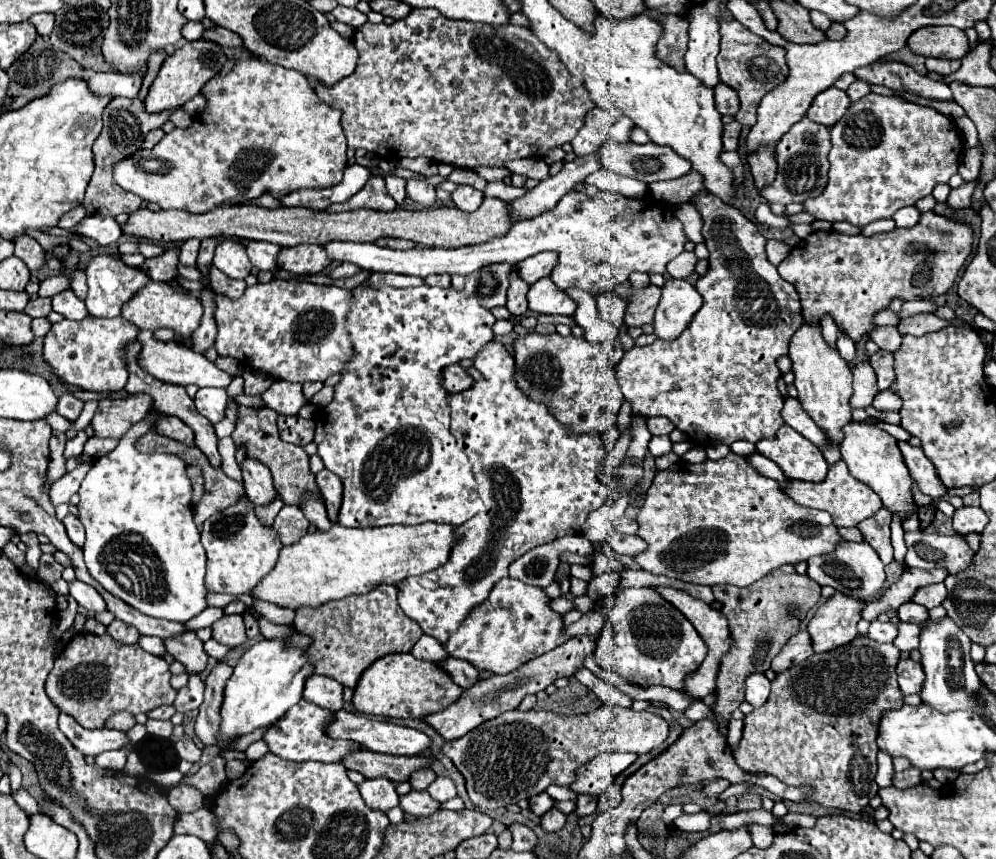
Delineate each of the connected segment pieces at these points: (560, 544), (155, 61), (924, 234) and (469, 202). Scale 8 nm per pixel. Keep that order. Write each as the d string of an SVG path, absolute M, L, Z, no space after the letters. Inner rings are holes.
M572 535L572 537L562 537L554 543L534 547L530 553L524 553L520 559L516 559L510 565L510 577L518 581L526 581L528 585L548 587L554 581L554 575L560 563L558 557L564 551L590 555L594 551L594 545L582 535Z
M163 50L153 52L150 55L148 61L148 73L143 80L142 87L138 94L138 98L142 101L145 99L150 85L152 84L152 81L156 78L156 75L158 74L158 71L160 70L160 67L162 66L162 63L164 62L166 57L167 54Z
M928 211L912 229L894 229L872 237L842 235L834 229L814 231L790 251L778 265L778 273L796 287L808 325L820 327L822 317L830 315L838 329L860 343L876 329L872 317L892 299L932 299L946 293L970 251L972 233L964 223Z
M458 185L458 189L452 193L452 201L462 211L476 211L482 203L482 191L476 191L470 185Z

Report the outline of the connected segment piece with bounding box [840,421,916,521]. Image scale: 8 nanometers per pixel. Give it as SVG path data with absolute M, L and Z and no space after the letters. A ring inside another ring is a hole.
M862 421L862 423L852 423L844 427L844 441L840 443L840 447L842 447L842 459L848 463L850 473L856 479L868 483L880 495L882 503L892 515L898 515L900 521L906 521L916 509L916 503L912 497L914 481L910 479L908 467L898 449L898 441L890 433L880 429L876 423Z

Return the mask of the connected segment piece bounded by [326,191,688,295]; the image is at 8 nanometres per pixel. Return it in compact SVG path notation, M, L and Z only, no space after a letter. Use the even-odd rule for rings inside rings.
M570 191L554 209L530 221L518 221L506 235L494 237L482 245L466 245L458 249L414 247L408 251L394 251L374 243L328 243L326 253L338 263L348 261L368 271L390 271L424 279L434 273L466 275L500 261L516 265L540 251L554 251L558 253L558 261L550 279L556 287L560 291L578 287L590 295L598 295L628 281L628 275L634 271L664 275L668 261L684 251L686 241L688 237L684 227L674 215L670 203L654 199L652 193L642 199L634 199L612 191L598 191L594 197L582 191Z

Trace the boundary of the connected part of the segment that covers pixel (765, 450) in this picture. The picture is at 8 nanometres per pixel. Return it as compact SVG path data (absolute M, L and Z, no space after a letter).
M782 425L776 439L758 441L756 449L774 461L788 479L818 483L826 477L828 463L820 449L792 427Z

